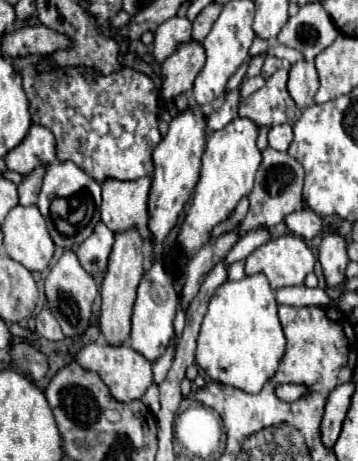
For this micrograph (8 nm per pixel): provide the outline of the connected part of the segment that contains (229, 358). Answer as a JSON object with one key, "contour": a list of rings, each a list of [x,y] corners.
{"contour":[[[263,273],[243,277],[241,281],[225,281],[209,301],[209,309],[201,323],[197,337],[197,365],[209,375],[209,379],[231,385],[245,393],[259,393],[263,385],[273,377],[279,367],[279,361],[285,353],[285,335],[277,317],[275,291],[269,287],[269,281]]]}

